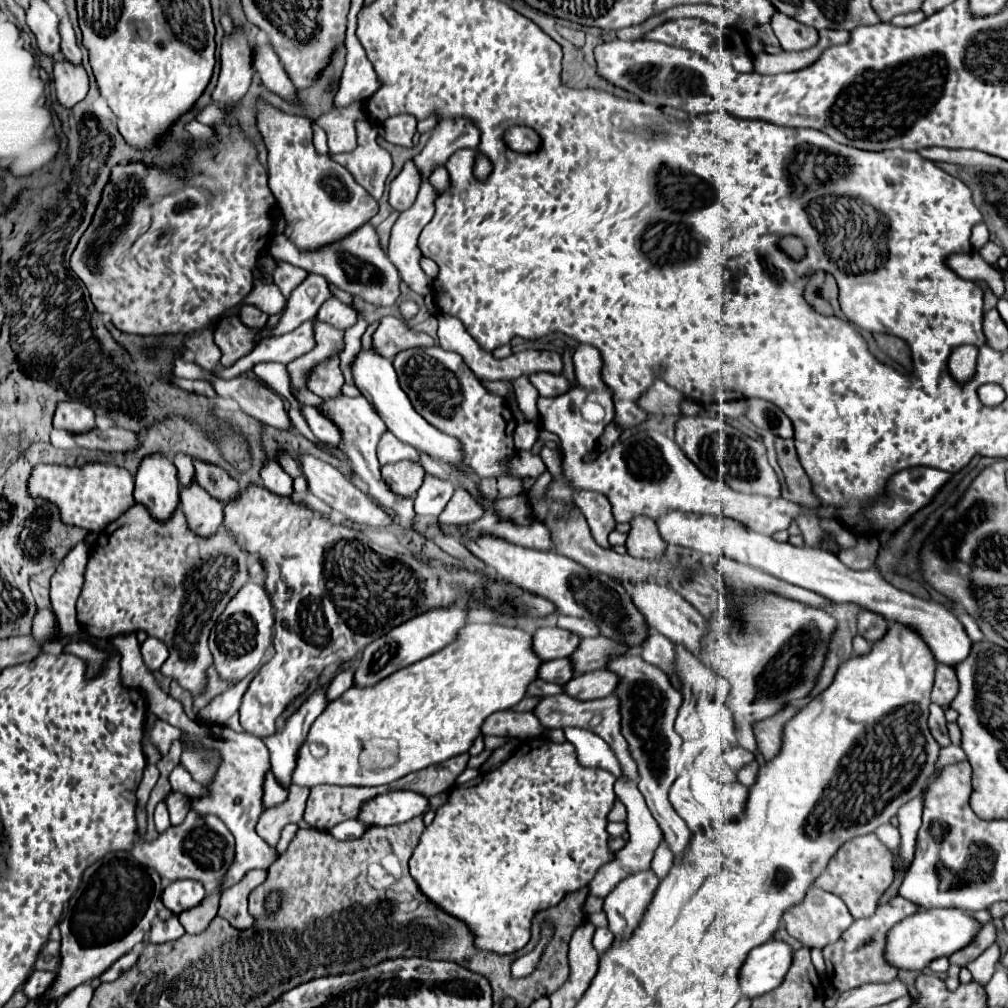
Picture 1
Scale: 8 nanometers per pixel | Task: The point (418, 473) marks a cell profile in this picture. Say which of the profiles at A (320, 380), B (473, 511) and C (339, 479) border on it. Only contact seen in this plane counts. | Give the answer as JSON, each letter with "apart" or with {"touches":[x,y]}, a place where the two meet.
{"A":"apart","B":"apart","C":"apart"}

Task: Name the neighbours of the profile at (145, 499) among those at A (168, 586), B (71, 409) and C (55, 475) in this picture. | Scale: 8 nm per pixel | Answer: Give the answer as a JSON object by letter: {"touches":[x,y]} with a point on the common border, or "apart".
{"A":{"touches":[158,517]},"B":"apart","C":{"touches":[134,489]}}

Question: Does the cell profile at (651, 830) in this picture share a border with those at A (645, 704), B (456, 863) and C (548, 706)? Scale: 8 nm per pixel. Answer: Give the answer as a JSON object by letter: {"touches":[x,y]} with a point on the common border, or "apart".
{"A":{"touches":[650,810]},"B":{"touches":[599,868]},"C":{"touches":[628,779]}}

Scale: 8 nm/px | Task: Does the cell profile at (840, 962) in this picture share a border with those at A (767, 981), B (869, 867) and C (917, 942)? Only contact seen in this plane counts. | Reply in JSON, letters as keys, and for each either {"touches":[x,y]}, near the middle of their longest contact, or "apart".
{"A":"apart","B":{"touches":[868,916]},"C":{"touches":[886,939]}}

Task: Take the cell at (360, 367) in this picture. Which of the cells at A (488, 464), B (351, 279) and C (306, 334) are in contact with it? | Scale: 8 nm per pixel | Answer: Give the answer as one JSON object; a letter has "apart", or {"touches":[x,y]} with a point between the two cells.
{"A":{"touches":[424,418]},"B":"apart","C":"apart"}

